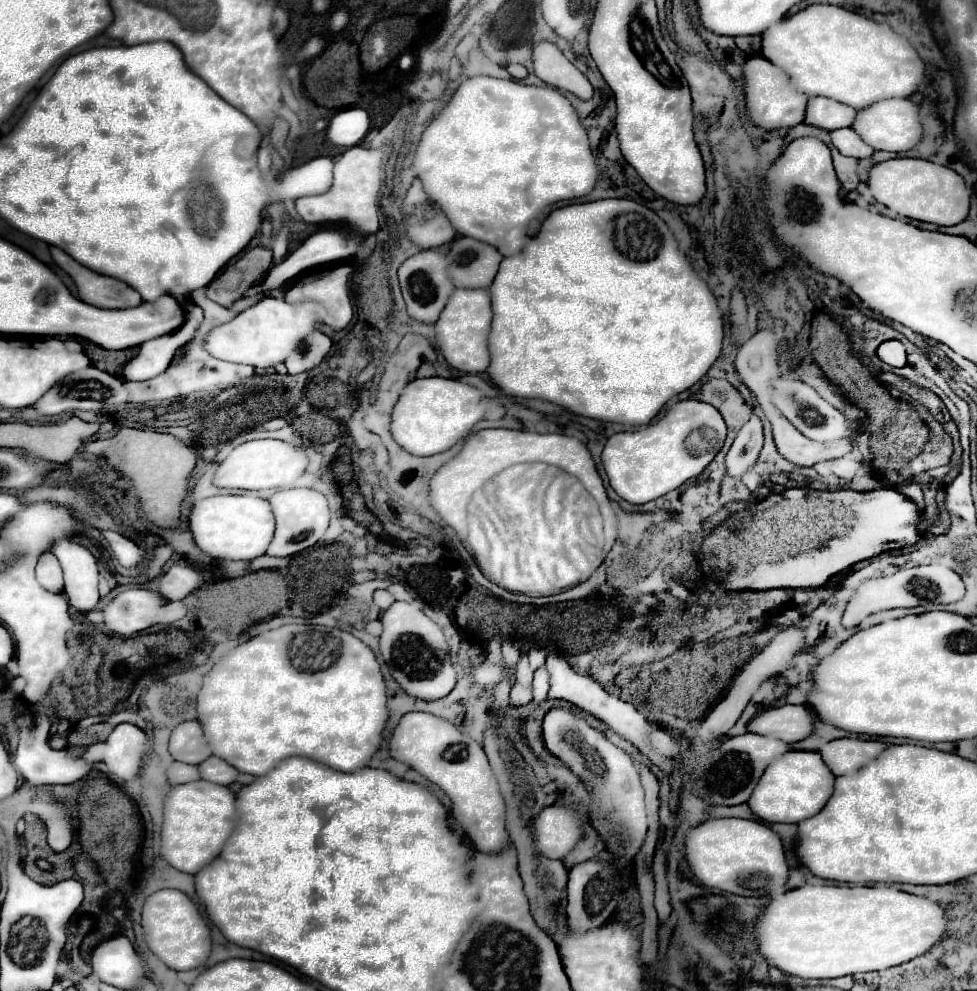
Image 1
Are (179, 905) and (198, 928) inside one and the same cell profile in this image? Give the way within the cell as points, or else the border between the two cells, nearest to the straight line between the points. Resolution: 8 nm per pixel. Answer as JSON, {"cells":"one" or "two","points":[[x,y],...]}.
{"cells":"one","points":[[199,927]]}

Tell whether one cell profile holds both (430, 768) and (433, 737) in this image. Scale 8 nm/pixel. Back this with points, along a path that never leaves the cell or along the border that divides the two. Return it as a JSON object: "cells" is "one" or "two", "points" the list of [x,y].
{"cells":"one","points":[[430,753]]}

